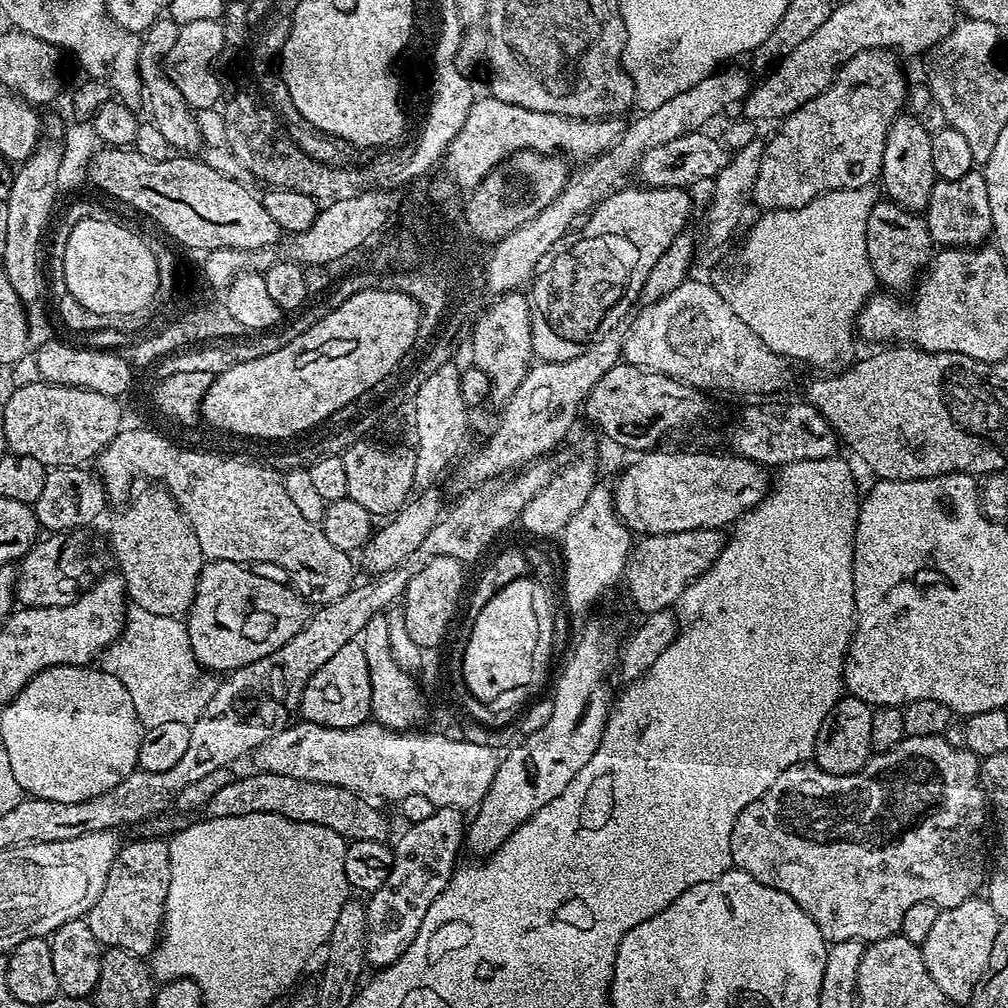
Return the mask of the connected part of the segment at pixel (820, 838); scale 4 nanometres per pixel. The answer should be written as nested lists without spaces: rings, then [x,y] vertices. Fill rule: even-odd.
[[[905,736],[902,742],[898,742],[898,746],[889,752],[873,755],[862,770],[849,776],[826,774],[814,762],[795,764],[790,766],[790,770],[782,770],[774,786],[770,786],[762,798],[750,802],[750,806],[738,814],[730,834],[730,854],[733,865],[750,874],[750,878],[774,890],[782,890],[782,894],[794,898],[794,902],[798,902],[798,906],[802,906],[804,913],[816,923],[829,945],[847,940],[871,942],[897,935],[902,926],[902,917],[906,915],[906,910],[910,910],[910,906],[933,903],[940,910],[953,908],[973,899],[979,893],[976,891],[985,887],[984,823],[987,820],[990,820],[990,812],[986,807],[986,788],[982,783],[982,764],[978,757],[963,746],[955,748],[944,736]]]

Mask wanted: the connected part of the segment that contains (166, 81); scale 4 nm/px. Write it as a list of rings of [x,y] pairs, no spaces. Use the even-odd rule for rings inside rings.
[[[165,14],[158,17],[142,33],[140,53],[138,54],[138,70],[140,71],[140,81],[144,87],[143,99],[146,101],[146,104],[152,107],[150,123],[158,126],[158,130],[162,130],[166,142],[170,142],[173,153],[196,154],[205,147],[202,130],[198,130],[196,112],[188,104],[186,98],[182,96],[178,87],[174,86],[174,82],[168,77],[165,68],[167,54],[173,49],[174,42],[177,41],[180,27],[181,25],[175,24],[172,21],[171,16]]]

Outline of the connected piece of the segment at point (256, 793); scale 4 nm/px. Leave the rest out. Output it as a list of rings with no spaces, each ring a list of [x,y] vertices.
[[[249,771],[249,776],[234,778],[206,806],[202,809],[203,815],[209,820],[214,818],[238,818],[242,814],[278,814],[282,818],[290,818],[307,824],[326,826],[326,830],[334,830],[345,842],[354,840],[382,840],[387,841],[388,820],[375,808],[377,805],[371,799],[365,798],[359,792],[351,792],[337,784],[323,784],[322,782],[306,782],[302,778],[286,778],[286,774],[273,772]]]

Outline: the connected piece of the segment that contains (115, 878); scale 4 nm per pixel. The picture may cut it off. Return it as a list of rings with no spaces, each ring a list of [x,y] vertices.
[[[163,839],[160,840],[125,843],[117,852],[114,866],[110,866],[110,874],[106,878],[106,886],[102,886],[98,902],[88,911],[86,917],[90,930],[94,930],[94,938],[98,938],[100,945],[121,948],[135,956],[148,958],[159,944],[164,923],[164,903],[170,886],[170,854],[167,843]]]

